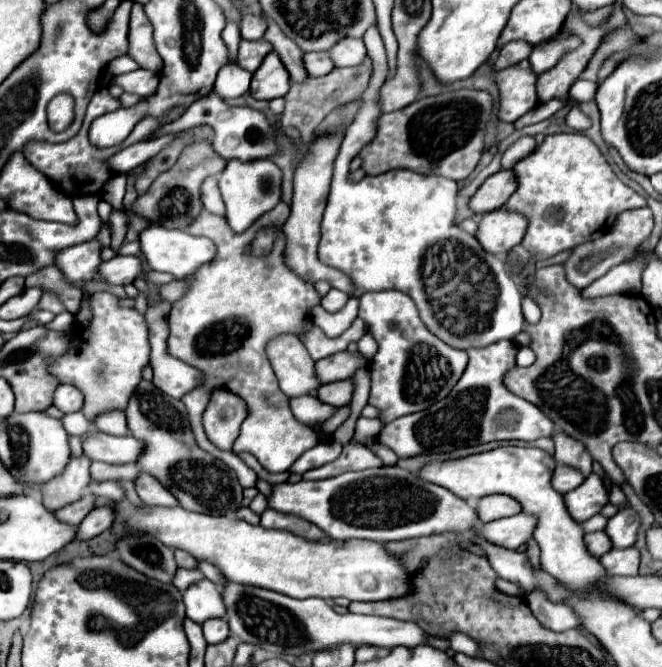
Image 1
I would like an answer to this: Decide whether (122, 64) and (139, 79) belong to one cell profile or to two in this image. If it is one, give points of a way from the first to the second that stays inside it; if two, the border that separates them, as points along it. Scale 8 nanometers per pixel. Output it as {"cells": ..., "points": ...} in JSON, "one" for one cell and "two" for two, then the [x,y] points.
{"cells":"two","points":[[114,77],[116,77],[117,75],[127,74],[128,72],[133,72],[134,70],[139,70],[141,67]]}

